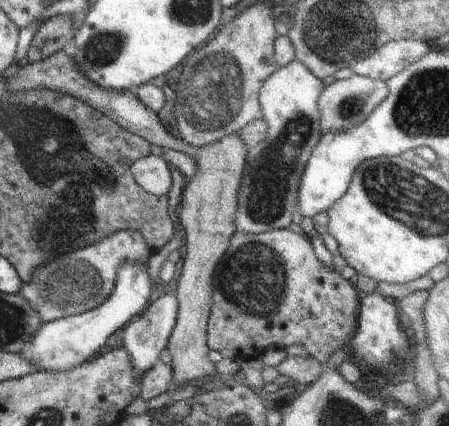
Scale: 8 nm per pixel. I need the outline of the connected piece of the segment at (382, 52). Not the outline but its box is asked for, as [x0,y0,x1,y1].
[352,39,432,81]

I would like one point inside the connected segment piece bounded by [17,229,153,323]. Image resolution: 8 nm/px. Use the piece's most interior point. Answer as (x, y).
(85, 278)

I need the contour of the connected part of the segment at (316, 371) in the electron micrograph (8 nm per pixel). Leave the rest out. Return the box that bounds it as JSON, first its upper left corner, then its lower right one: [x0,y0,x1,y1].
[277,357,323,385]

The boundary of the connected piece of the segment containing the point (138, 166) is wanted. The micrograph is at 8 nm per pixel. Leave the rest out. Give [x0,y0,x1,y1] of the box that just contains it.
[129,155,172,196]

